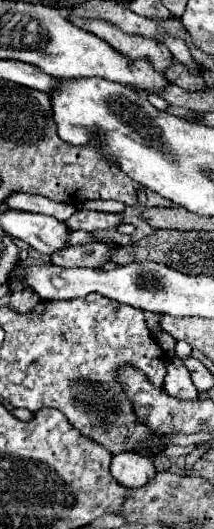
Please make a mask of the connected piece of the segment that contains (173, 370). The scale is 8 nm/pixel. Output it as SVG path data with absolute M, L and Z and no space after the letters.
M170 358L166 362L166 378L164 378L164 388L176 398L192 400L198 398L198 390L194 382L190 382L190 374L186 366L180 362L180 358Z

